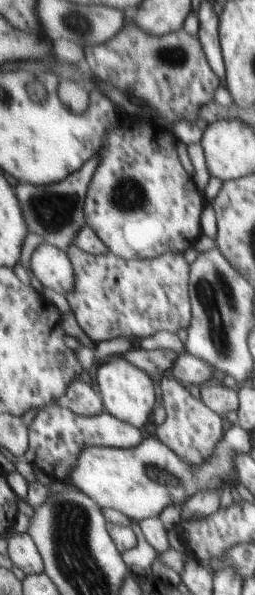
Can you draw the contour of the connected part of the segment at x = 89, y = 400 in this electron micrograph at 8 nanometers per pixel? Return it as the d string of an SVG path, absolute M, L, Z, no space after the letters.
M82 380L70 385L65 404L75 413L84 416L99 416L106 407L102 392L95 391L90 382Z

